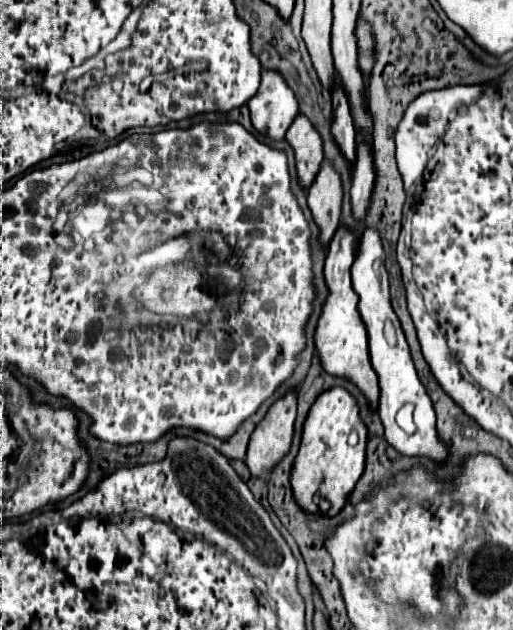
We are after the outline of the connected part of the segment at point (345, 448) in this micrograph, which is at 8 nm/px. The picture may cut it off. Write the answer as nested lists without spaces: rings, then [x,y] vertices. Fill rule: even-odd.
[[[331,387],[329,391],[323,391],[317,401],[313,403],[305,427],[303,427],[303,441],[299,455],[293,465],[291,473],[291,485],[293,495],[305,511],[311,511],[313,497],[319,493],[331,503],[329,515],[337,515],[345,503],[345,497],[353,491],[355,483],[359,481],[363,467],[365,467],[365,451],[367,451],[367,439],[369,431],[361,419],[359,403],[357,399],[343,387]],[[351,429],[359,431],[359,445],[351,447],[347,443],[347,435]]]

